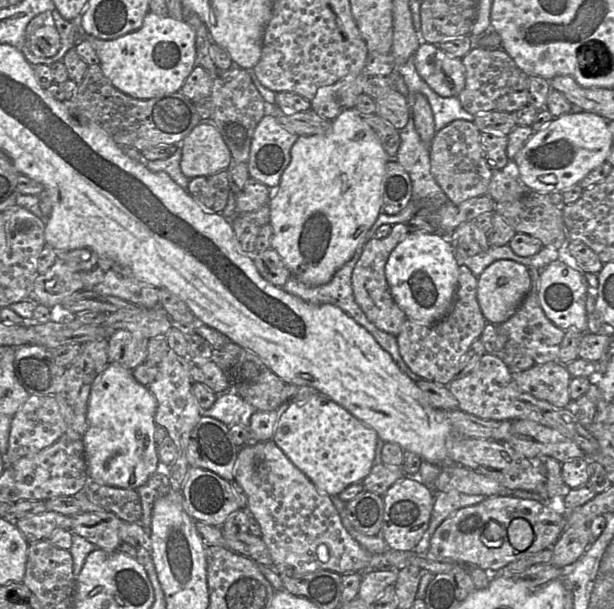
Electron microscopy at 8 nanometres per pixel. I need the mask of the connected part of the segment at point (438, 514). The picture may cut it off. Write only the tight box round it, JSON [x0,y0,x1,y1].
[416,491,487,553]

